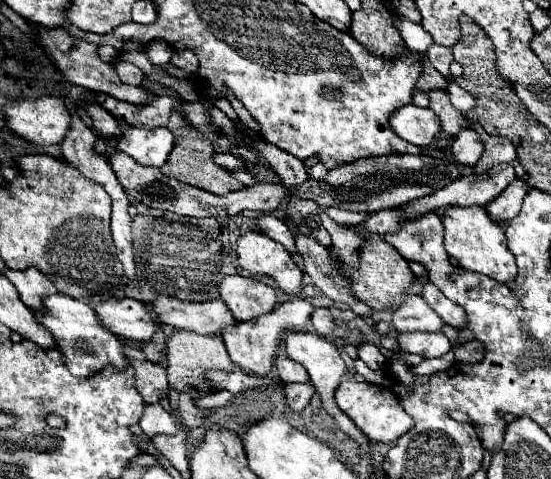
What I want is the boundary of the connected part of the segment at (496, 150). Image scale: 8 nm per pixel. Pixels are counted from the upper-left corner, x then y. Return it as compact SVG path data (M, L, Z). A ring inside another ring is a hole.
M485 131L479 133L479 135L481 135L481 141L485 145L485 151L483 151L479 163L473 167L475 173L481 175L481 173L489 171L495 163L511 163L511 161L515 161L517 153L515 153L515 147L513 147L511 141L507 141L503 137L491 137Z

